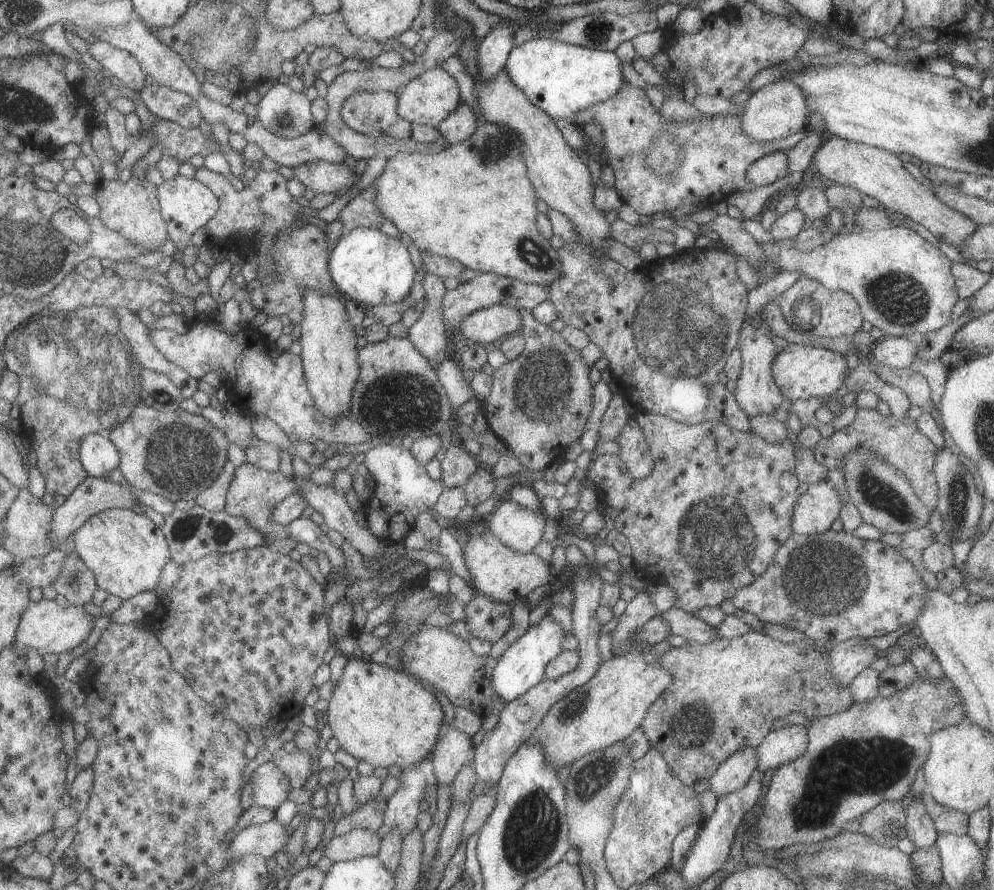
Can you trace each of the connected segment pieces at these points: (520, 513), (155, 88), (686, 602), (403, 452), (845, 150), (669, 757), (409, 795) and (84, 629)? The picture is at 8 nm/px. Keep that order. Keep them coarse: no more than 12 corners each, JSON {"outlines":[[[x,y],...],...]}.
{"outlines":[[[504,500],[487,517],[506,546],[530,553],[546,513]],[[150,81],[139,90],[157,118],[198,127],[187,94]],[[636,411],[592,461],[634,570],[720,607],[792,536],[795,444]],[[399,442],[364,463],[375,478],[368,529],[404,544],[445,489]],[[833,137],[813,163],[957,249],[978,226],[883,148]],[[751,630],[660,656],[640,728],[698,794],[778,719],[848,710],[828,652]],[[432,754],[403,769],[387,800],[381,838],[416,827],[426,790],[438,784]],[[30,601],[15,632],[17,655],[67,655],[97,618],[83,606]]]}

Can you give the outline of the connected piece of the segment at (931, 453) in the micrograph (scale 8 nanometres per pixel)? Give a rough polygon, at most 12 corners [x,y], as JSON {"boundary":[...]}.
{"boundary":[[858,409],[812,452],[827,470],[848,451],[874,451],[932,511],[938,448],[911,418]]}

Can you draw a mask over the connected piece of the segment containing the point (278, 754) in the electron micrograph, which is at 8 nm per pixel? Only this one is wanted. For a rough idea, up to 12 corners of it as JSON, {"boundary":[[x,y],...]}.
{"boundary":[[284,747],[273,761],[285,772],[292,789],[312,773],[316,752],[289,753]]}

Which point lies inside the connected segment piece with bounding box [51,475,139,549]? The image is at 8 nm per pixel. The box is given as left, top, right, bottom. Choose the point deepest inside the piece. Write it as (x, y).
(93, 495)

